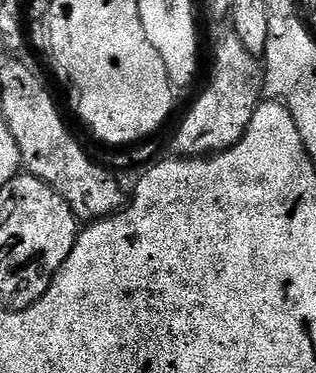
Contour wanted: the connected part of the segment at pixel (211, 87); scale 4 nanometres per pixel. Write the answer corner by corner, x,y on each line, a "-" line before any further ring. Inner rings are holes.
226,32
226,37
217,45
213,53
213,78
210,79
207,89
200,95
197,102
189,109
189,114
181,121
177,129
177,138
173,145
178,149
182,158
203,157
216,152
230,149
246,133
257,106
260,105
265,88
265,71
262,62
239,39
233,32

